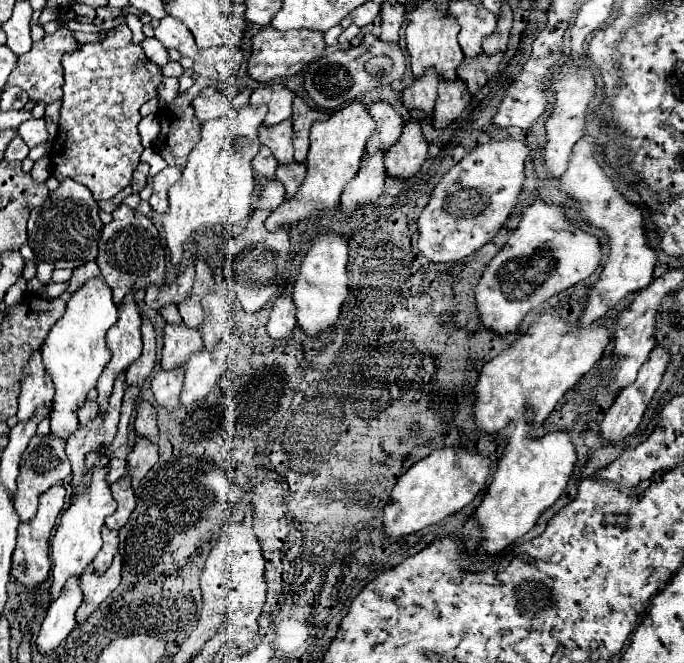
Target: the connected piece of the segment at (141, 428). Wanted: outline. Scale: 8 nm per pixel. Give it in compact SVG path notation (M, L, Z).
M145 400L137 404L135 430L139 436L147 436L147 438L153 438L157 434L157 410Z

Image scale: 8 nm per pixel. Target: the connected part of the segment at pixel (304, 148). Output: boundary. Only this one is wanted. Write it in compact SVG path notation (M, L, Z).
M295 94L293 98L293 146L295 146L295 160L303 162L309 152L309 128L317 120L327 120L329 114L321 110L313 110L303 96Z

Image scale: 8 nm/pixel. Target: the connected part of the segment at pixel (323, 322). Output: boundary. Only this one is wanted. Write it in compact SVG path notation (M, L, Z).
M323 232L311 240L311 248L301 260L299 274L295 280L293 300L297 306L297 322L309 334L321 334L333 326L341 314L341 304L345 302L347 290L347 242L337 232Z

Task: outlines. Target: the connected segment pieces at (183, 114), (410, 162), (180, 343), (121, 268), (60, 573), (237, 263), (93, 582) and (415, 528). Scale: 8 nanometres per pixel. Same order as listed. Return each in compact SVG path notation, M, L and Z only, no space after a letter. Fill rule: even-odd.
M195 76L193 80L195 80L195 84L193 84L187 92L183 92L183 94L177 92L175 102L173 102L171 106L159 108L157 114L155 114L157 122L161 124L161 132L159 132L157 142L155 142L155 150L163 156L163 160L165 160L169 166L179 166L179 168L183 168L183 166L185 166L185 160L187 160L187 156L189 156L189 152L191 152L193 146L199 142L199 128L201 128L201 124L199 124L199 120L197 120L195 114L193 114L193 98L199 94L199 90L203 90L205 86L215 84L215 82L209 82L207 78L201 78L201 76Z
M409 120L403 126L401 138L389 152L385 152L387 174L395 178L411 178L427 158L427 140L417 120Z
M165 324L163 330L163 350L161 350L161 366L177 368L189 360L189 354L203 348L203 340L199 330L181 324Z
M119 204L111 216L113 220L103 226L97 264L113 292L115 304L119 304L127 292L141 292L149 284L161 286L165 282L165 250L159 244L157 228L147 216L137 214L127 204Z
M95 450L87 454L85 458L85 470L91 472L91 484L87 488L81 488L79 494L73 498L71 506L63 512L59 526L55 530L55 536L51 540L51 552L53 552L53 586L51 586L51 598L55 600L67 582L69 576L81 576L81 572L93 562L97 552L101 550L101 526L105 516L113 514L117 508L117 502L111 496L109 484L107 484L107 472L109 464L105 460L105 454L101 450ZM103 460L103 464L101 464Z
M271 178L261 194L259 194L259 202L257 206L253 208L247 224L243 224L243 228L239 232L235 232L223 246L223 252L225 256L231 256L231 250L233 250L233 262L231 266L225 266L229 268L229 272L233 270L233 290L239 298L239 302L243 304L243 308L247 312L257 312L261 310L269 300L275 298L275 294L279 294L279 288L281 288L281 282L283 282L283 274L287 270L287 260L289 260L289 236L287 236L287 230L285 228L277 228L275 232L269 232L265 230L263 226L263 220L265 216L277 208L281 202L285 200L285 188L279 180ZM243 242L247 244L255 244L257 248L269 248L269 250L243 250Z
M121 554L113 558L113 564L103 574L83 574L81 576L81 590L83 590L83 604L77 610L77 622L85 622L87 616L119 586L121 582Z
M441 448L431 452L397 480L395 488L391 490L391 502L385 504L383 510L383 532L393 542L399 542L409 534L415 534L459 512L481 492L487 482L487 474L489 460L481 454L473 454L463 448Z

